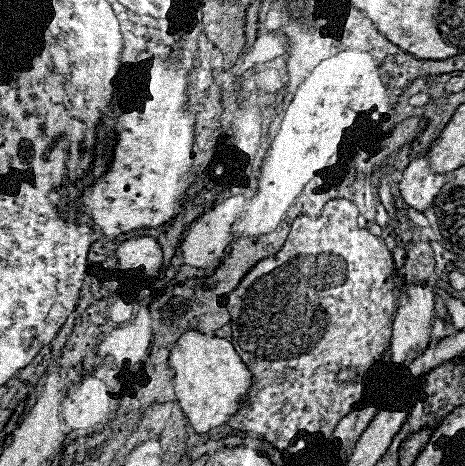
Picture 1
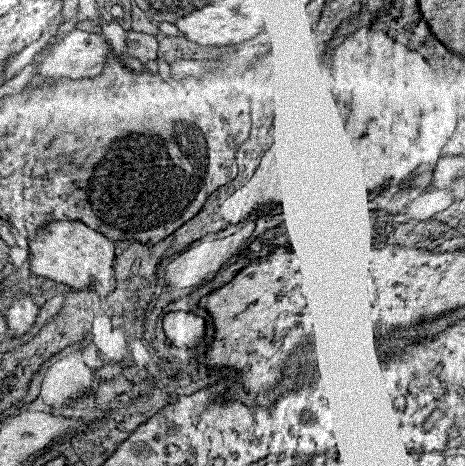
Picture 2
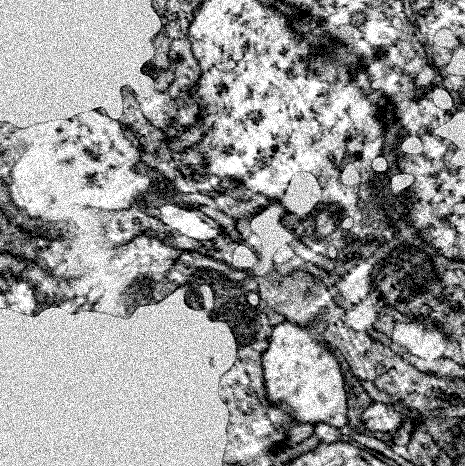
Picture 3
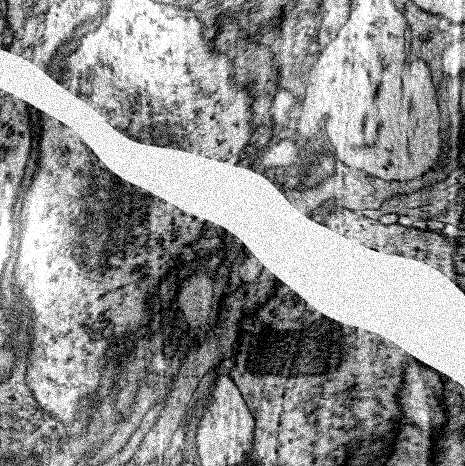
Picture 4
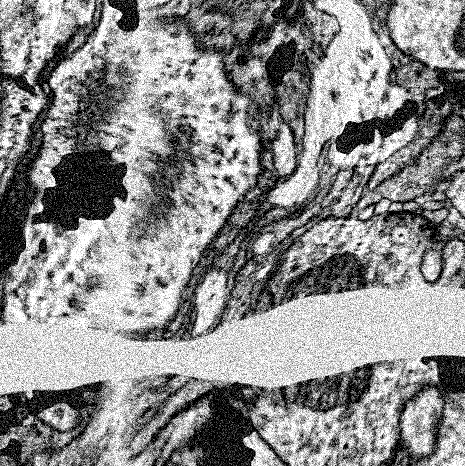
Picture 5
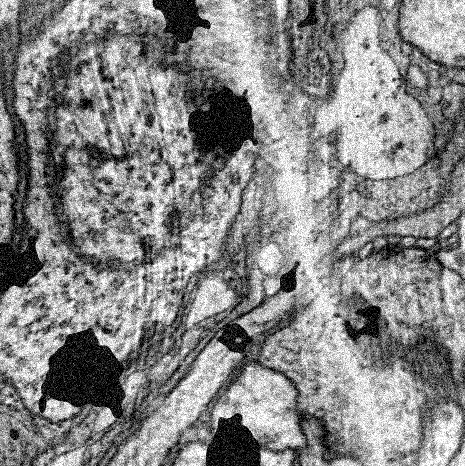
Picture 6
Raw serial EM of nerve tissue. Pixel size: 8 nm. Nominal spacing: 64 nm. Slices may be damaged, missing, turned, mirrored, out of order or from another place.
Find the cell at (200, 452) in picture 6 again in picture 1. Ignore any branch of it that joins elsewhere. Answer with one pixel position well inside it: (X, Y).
(145, 459)

